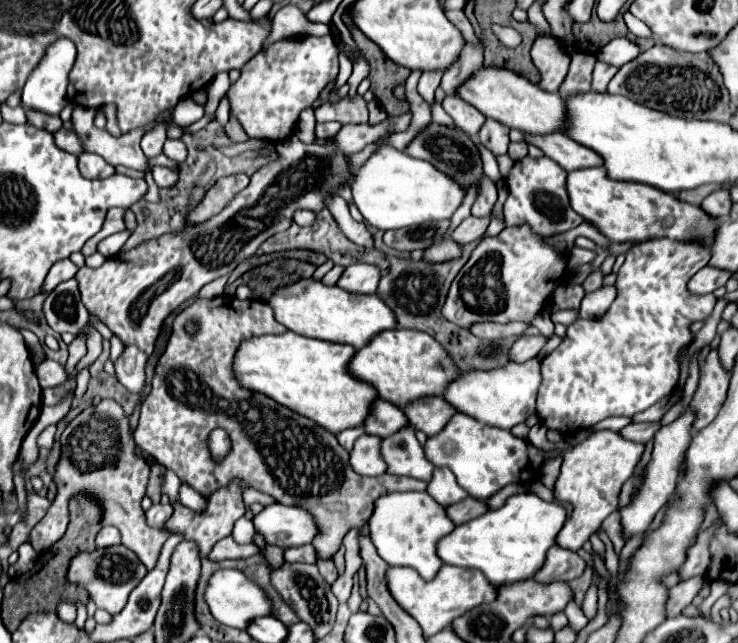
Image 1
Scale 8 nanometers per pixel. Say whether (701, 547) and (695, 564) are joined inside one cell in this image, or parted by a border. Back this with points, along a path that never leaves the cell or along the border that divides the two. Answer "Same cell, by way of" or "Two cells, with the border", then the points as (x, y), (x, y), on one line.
Same cell, by way of (695, 556)

